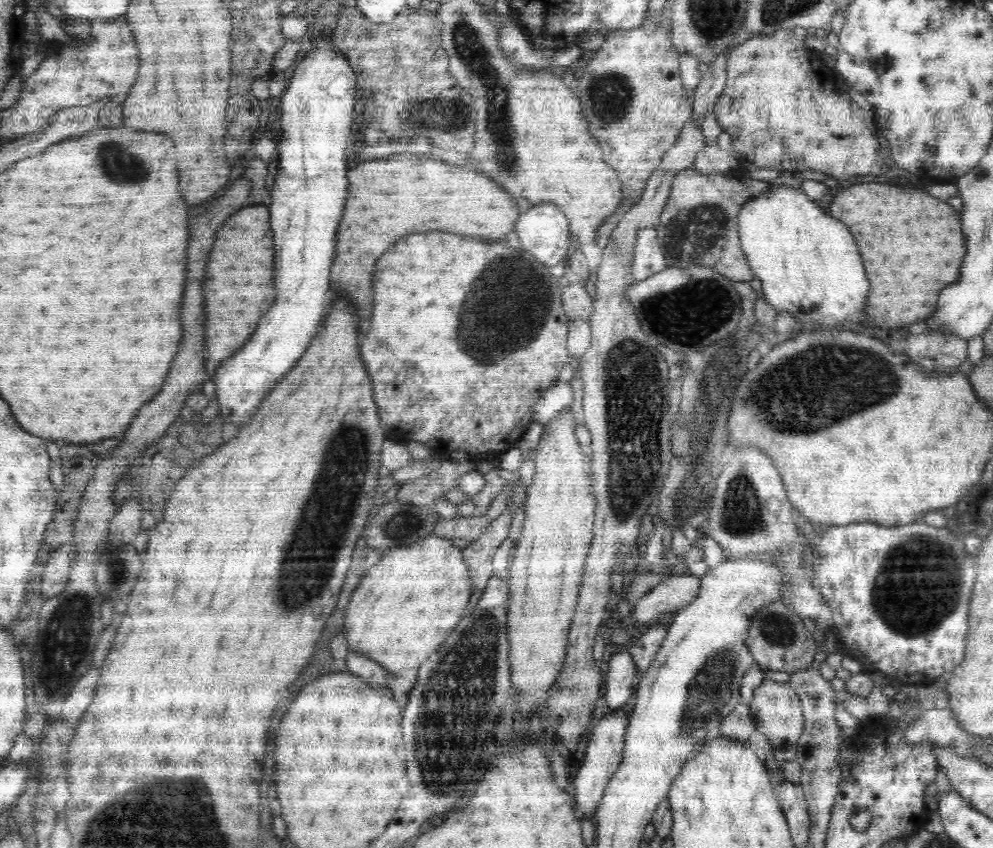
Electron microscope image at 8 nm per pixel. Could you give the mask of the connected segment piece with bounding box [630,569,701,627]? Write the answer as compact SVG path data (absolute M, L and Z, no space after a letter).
M685 570L671 571L650 592L632 605L632 616L636 623L650 626L666 613L677 612L690 604L697 596L701 577Z

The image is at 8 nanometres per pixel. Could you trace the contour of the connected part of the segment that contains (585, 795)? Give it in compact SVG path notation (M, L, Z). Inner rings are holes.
M630 706L612 710L601 720L596 721L593 725L591 735L588 740L588 749L585 752L580 770L575 778L573 778L574 792L576 794L573 802L575 814L580 819L591 818L602 800L604 791L610 783L612 775L616 774L618 765L621 763L626 744L626 728L630 724Z

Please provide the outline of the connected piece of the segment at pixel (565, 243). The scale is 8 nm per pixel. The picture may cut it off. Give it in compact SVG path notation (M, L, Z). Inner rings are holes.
M544 202L532 206L517 218L515 226L515 232L518 234L522 249L531 253L541 264L550 268L567 261L569 244L572 238L569 220L555 204Z

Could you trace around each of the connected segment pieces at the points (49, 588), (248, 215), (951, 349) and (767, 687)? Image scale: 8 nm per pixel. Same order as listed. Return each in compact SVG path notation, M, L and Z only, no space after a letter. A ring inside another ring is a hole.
M70 542L62 543L49 554L41 581L41 592L44 597L49 599L64 592L69 579L71 564L76 555L75 548Z
M264 205L242 206L233 213L230 218L221 224L214 242L214 248L210 252L210 262L206 268L208 280L206 280L206 360L205 368L209 377L215 374L220 364L230 359L248 340L256 328L260 318L266 314L266 310L274 304L274 240L270 227L269 207Z
M927 331L912 335L907 340L904 353L918 362L922 370L940 370L938 373L954 373L966 362L967 340L946 331Z
M764 680L753 692L749 708L754 713L753 720L758 732L769 739L770 750L793 751L805 730L805 721L800 699L788 683L778 684L771 680Z

